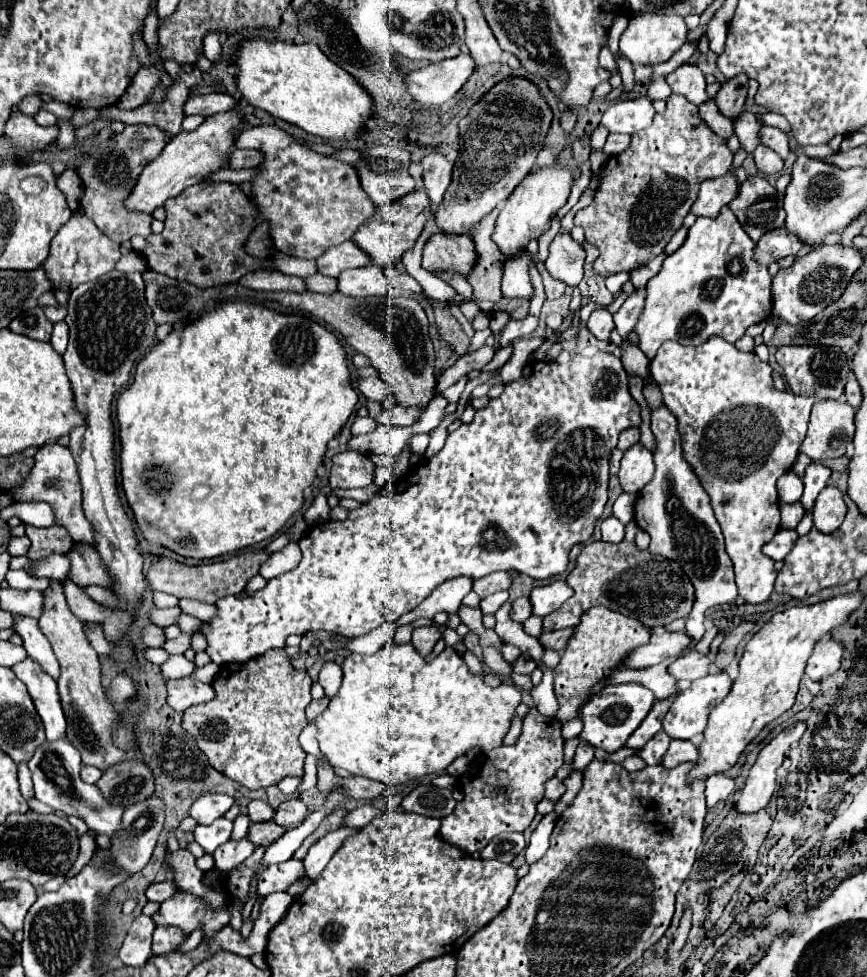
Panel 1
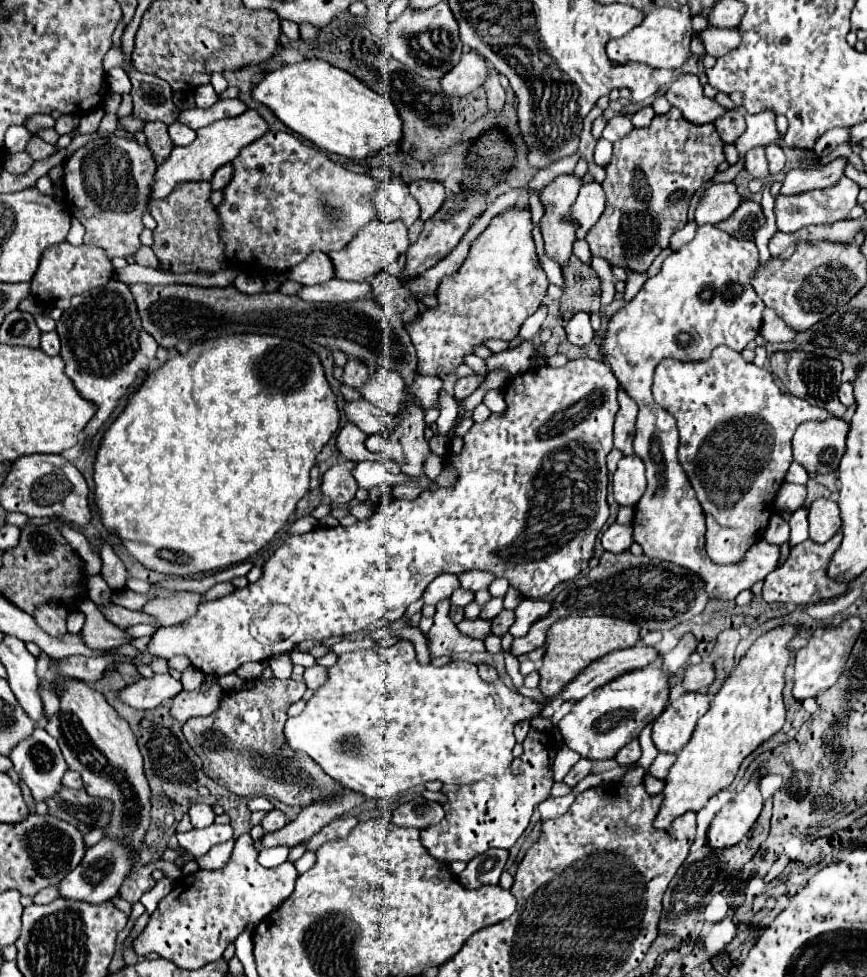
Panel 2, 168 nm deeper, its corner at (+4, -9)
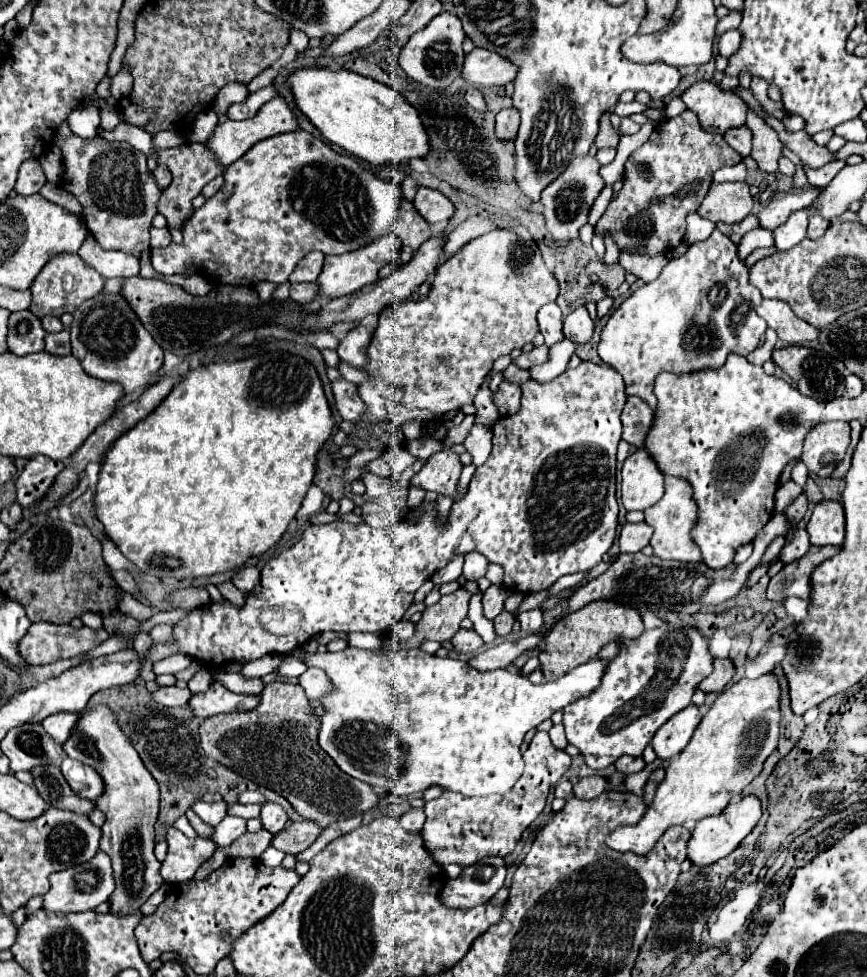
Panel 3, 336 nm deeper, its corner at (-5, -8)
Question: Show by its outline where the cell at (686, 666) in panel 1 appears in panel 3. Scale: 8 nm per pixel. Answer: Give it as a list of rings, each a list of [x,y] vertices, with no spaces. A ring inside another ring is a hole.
[[[715,659],[713,665],[715,665],[713,673],[709,677],[705,677],[699,685],[699,689],[705,693],[721,693],[735,675],[735,667],[733,667],[731,659]]]

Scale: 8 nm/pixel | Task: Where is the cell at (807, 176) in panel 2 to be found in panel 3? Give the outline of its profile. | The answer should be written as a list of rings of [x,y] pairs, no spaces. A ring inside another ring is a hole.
[[[789,189],[785,193],[775,193],[771,201],[757,213],[759,217],[759,227],[773,231],[775,227],[783,225],[791,213],[797,209],[805,209],[817,199],[819,189]]]

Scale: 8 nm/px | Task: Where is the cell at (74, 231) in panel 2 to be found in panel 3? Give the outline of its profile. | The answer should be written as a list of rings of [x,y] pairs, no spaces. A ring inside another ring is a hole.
[[[89,237],[79,249],[81,259],[85,265],[95,269],[103,279],[113,279],[113,277],[131,277],[139,275],[139,259],[133,255],[125,255],[121,251],[105,251],[99,247],[99,243]]]

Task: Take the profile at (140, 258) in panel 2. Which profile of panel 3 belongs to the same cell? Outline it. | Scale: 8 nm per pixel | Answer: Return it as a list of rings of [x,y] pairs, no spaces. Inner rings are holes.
[[[301,129],[255,143],[241,159],[226,168],[223,177],[225,181],[219,193],[207,199],[187,225],[183,225],[183,241],[151,251],[151,267],[157,275],[201,269],[207,277],[223,285],[257,285],[261,281],[279,285],[287,281],[295,265],[307,253],[323,251],[325,255],[343,255],[355,251],[385,233],[393,233],[393,225],[399,217],[401,187],[379,179],[363,169],[351,155],[333,151],[327,143]]]

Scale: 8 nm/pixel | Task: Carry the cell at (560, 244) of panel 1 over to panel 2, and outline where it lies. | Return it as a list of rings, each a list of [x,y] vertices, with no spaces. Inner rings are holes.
[[[564,174],[564,176],[558,176],[544,190],[540,190],[540,200],[546,208],[546,214],[542,218],[546,256],[558,262],[560,268],[568,266],[572,256],[572,244],[576,240],[576,234],[574,234],[576,230],[570,226],[570,220],[572,220],[570,206],[574,204],[580,186],[582,186],[582,180],[578,176]]]

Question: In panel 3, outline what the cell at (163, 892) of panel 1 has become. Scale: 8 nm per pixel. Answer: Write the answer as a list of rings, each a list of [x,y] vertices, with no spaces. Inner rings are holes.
[[[93,707],[83,713],[71,739],[63,745],[71,759],[91,765],[105,779],[105,793],[97,799],[97,807],[107,815],[103,825],[101,851],[113,861],[115,891],[109,899],[113,915],[133,915],[139,907],[163,885],[159,873],[159,861],[153,853],[153,825],[159,813],[159,785],[153,775],[145,769],[139,755],[135,755],[133,745],[121,733],[117,717],[105,707]]]

